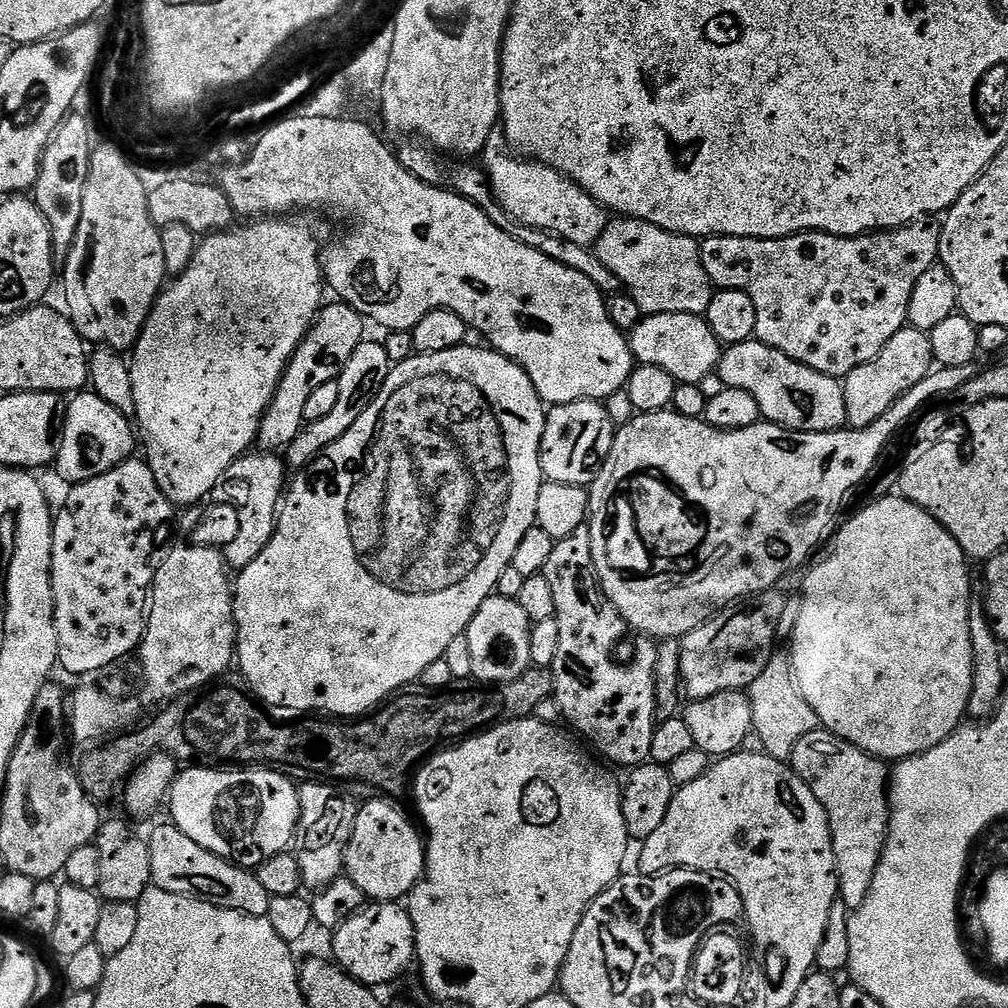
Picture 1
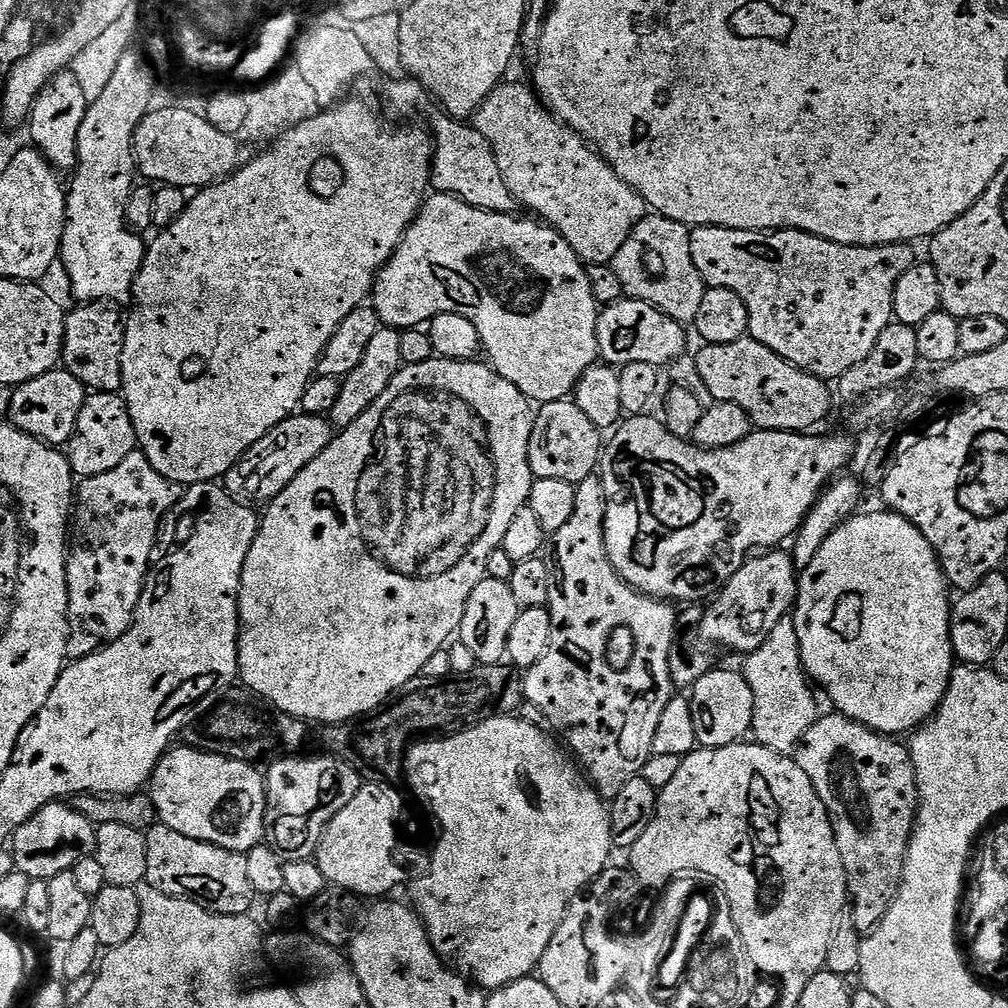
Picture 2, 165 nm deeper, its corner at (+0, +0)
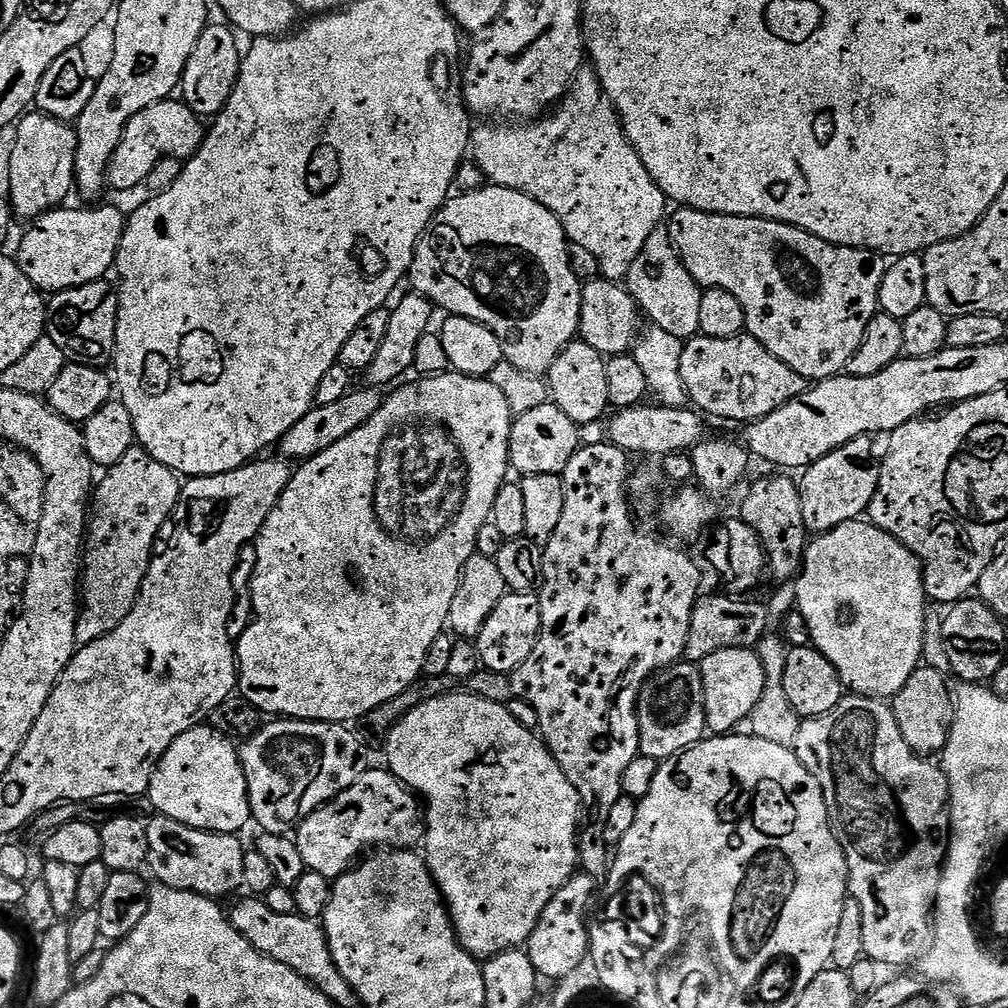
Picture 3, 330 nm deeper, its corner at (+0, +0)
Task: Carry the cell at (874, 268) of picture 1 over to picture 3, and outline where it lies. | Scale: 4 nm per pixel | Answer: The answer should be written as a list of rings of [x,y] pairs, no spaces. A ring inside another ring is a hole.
[[[682,207],[675,211],[667,217],[666,227],[680,261],[701,289],[721,288],[742,302],[747,335],[766,346],[774,358],[786,362],[805,382],[828,380],[844,372],[854,350],[862,346],[862,334],[866,334],[866,326],[870,326],[870,318],[876,316],[880,306],[880,287],[886,271],[886,260],[881,253],[831,244],[777,220],[710,214]]]

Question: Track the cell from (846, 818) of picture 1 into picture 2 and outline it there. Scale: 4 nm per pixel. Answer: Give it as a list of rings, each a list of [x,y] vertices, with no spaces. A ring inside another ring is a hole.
[[[831,714],[832,716],[821,715],[818,720],[806,731],[805,736],[794,751],[794,759],[796,764],[806,770],[806,774],[810,778],[810,782],[823,800],[828,811],[828,817],[832,823],[832,829],[836,835],[838,842],[838,850],[842,854],[842,866],[848,875],[848,894],[850,897],[850,915],[854,926],[862,934],[867,934],[879,924],[881,918],[886,914],[886,910],[894,902],[894,898],[900,889],[900,882],[904,878],[904,863],[908,858],[908,847],[912,841],[912,830],[916,826],[916,813],[920,803],[920,786],[916,783],[916,767],[912,761],[912,753],[907,747],[900,745],[899,739],[882,736],[872,728],[867,728],[862,722],[854,722],[850,718],[839,714]]]

